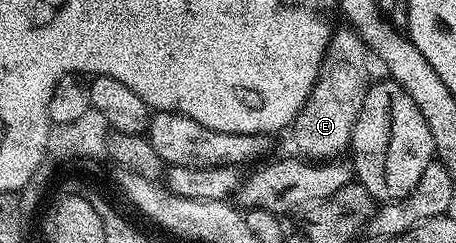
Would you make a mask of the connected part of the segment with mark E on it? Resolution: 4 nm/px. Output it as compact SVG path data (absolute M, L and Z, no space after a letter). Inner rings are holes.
M341 26L334 31L319 66L315 86L291 125L293 144L304 159L329 162L352 145L357 115L363 110L363 98L367 98L371 83L369 60L371 53L354 28Z

